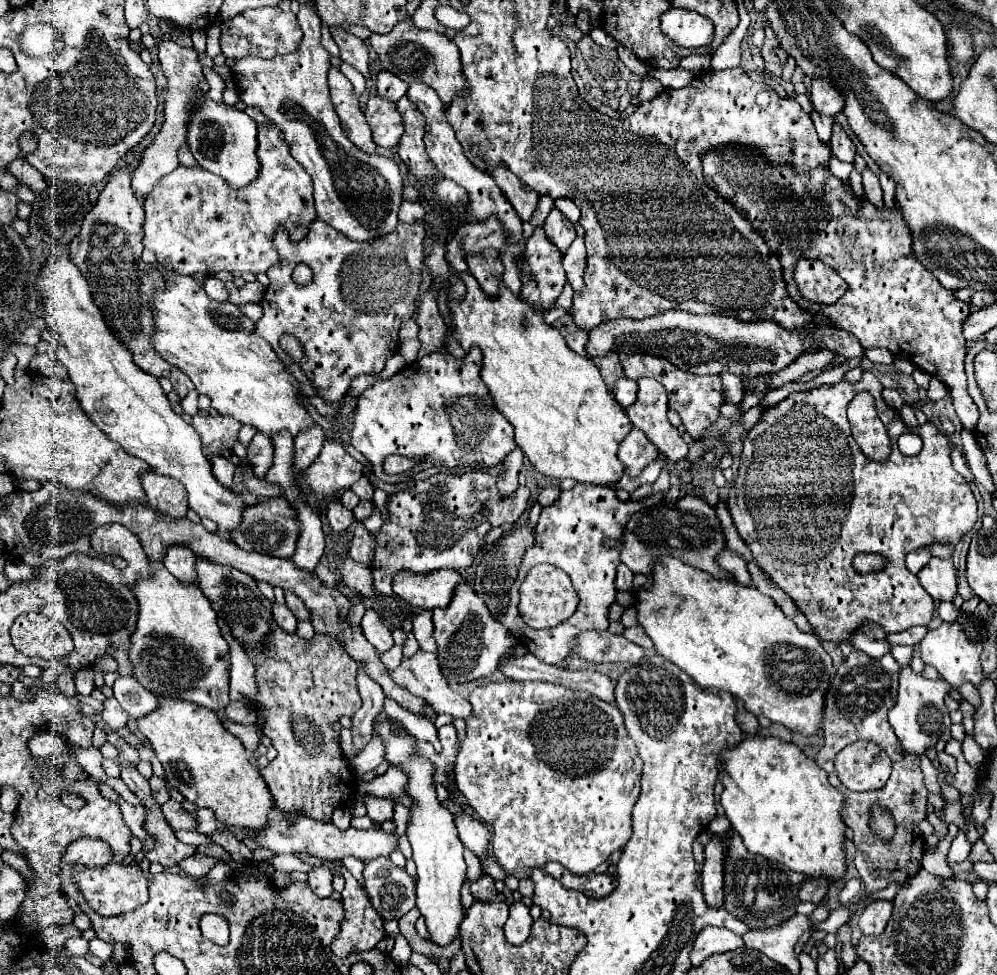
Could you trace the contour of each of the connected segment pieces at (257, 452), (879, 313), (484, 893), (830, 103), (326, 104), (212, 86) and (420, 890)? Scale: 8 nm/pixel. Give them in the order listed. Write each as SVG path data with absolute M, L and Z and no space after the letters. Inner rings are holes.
M257 432L251 444L247 446L247 458L253 466L253 472L259 478L265 478L267 470L273 464L273 442L269 436L263 436L263 432Z
M711 148L711 152L703 154L703 172L707 184L715 192L719 192L719 196L725 196L725 200L731 202L737 210L741 210L761 236L767 231L765 234L767 244L771 250L779 250L779 262L783 266L787 292L799 304L799 308L805 308L811 314L817 312L827 314L827 320L835 328L851 332L863 348L887 348L893 356L907 358L929 376L935 376L941 382L945 382L953 398L955 412L961 418L961 424L973 432L979 420L979 410L973 398L967 394L967 376L963 370L963 360L965 360L963 320L967 320L969 316L969 304L957 300L953 290L943 288L935 280L935 276L931 278L931 272L927 272L927 268L923 268L923 264L915 260L911 230L903 220L899 208L887 208L887 206L877 208L867 200L859 200L851 190L849 180L835 178L827 168L813 168L807 174L797 174L791 170L791 166L787 164L773 166L765 156L759 156L757 152L751 152L747 148ZM769 216L789 216L789 218L779 224L779 220ZM799 258L821 260L827 266L835 266L835 272L843 276L843 280L847 282L845 296L841 296L833 306L811 304L803 300L793 278L793 270Z
M483 874L481 880L477 880L477 882L471 884L471 894L473 894L475 900L483 900L483 902L495 900L495 896L497 896L495 880L489 874Z
M813 80L811 100L813 100L815 110L827 116L835 116L837 112L841 112L843 102L845 102L841 92L831 82L825 82L825 80Z
M303 4L297 18L305 34L297 52L275 56L271 60L235 60L233 78L239 98L247 106L259 108L283 132L293 158L303 164L307 174L313 178L315 210L319 220L357 242L385 236L399 224L397 212L403 202L403 178L399 166L383 154L367 154L355 148L341 130L341 122L333 110L327 88L331 56L321 46L321 20L311 4Z
M203 66L203 74L205 74L205 80L209 82L209 98L211 100L217 100L217 102L221 102L221 96L223 96L223 90L225 90L225 82L221 80L221 76L219 74L215 74L211 68L207 68L207 66Z
M391 718L379 722L375 732L383 740L385 760L389 766L401 768L407 776L407 796L411 798L411 820L407 824L407 838L413 848L413 860L417 864L417 908L427 920L427 928L431 932L431 942L439 946L447 946L453 942L459 932L459 924L463 920L463 908L459 902L459 890L465 882L465 860L463 860L463 844L457 836L457 828L453 822L453 814L441 804L433 786L433 768L431 760L423 760L415 752L415 736L409 732L395 734L391 726Z

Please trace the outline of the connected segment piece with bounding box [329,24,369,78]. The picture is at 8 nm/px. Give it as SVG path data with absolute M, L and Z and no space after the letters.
M331 26L329 28L331 34L333 34L333 40L337 42L339 50L341 50L341 60L343 62L349 62L351 66L355 66L365 78L369 78L369 64L367 64L367 58L369 58L369 52L367 52L367 44L365 40L353 36L351 32L343 30L341 26Z

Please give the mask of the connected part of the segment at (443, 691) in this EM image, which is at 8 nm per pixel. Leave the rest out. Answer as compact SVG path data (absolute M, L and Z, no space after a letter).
M417 652L415 656L411 658L403 658L403 662L399 664L397 670L389 670L388 675L403 688L407 688L411 694L415 696L421 696L425 698L435 714L451 714L453 718L463 718L467 720L471 716L471 704L459 696L457 692L453 692L449 686L447 686L447 680L445 676L439 672L439 664L437 664L437 656L431 654L431 652Z

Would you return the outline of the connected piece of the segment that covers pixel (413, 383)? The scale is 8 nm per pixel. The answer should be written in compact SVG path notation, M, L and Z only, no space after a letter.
M471 348L463 360L457 360L447 352L431 352L413 362L413 366L405 366L393 378L373 384L359 396L359 404L355 408L355 424L351 430L353 448L361 452L373 464L373 468L379 470L389 454L421 458L423 464L431 462L431 466L447 468L489 468L501 464L517 444L509 420L495 408L495 404L491 404L487 386L479 378L481 360L483 356L479 348Z

